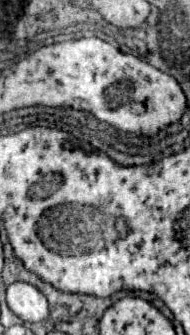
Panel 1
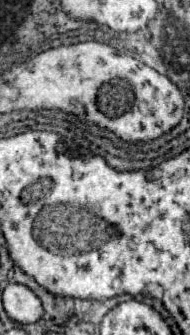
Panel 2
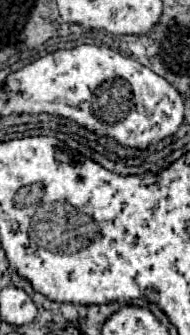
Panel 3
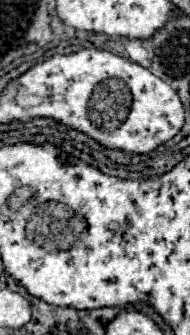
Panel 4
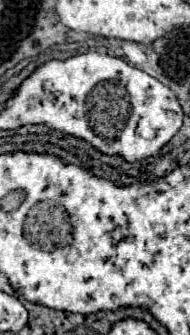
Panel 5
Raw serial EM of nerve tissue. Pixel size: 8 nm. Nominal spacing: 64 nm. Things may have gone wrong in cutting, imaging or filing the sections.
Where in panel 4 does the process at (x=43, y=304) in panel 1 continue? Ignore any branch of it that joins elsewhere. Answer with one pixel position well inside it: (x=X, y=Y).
(x=11, y=310)

